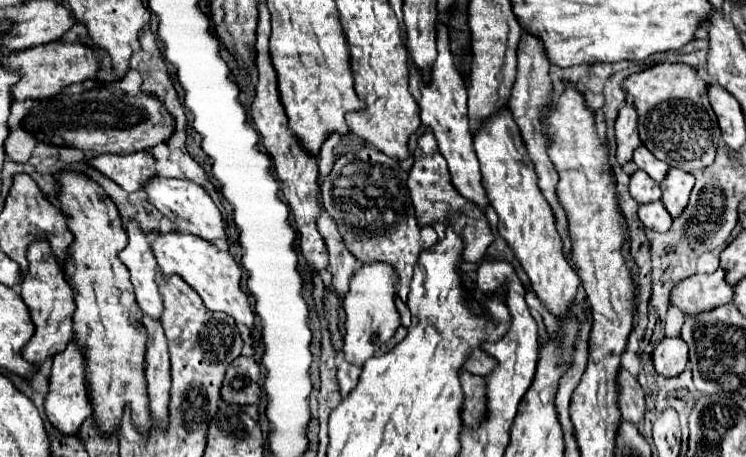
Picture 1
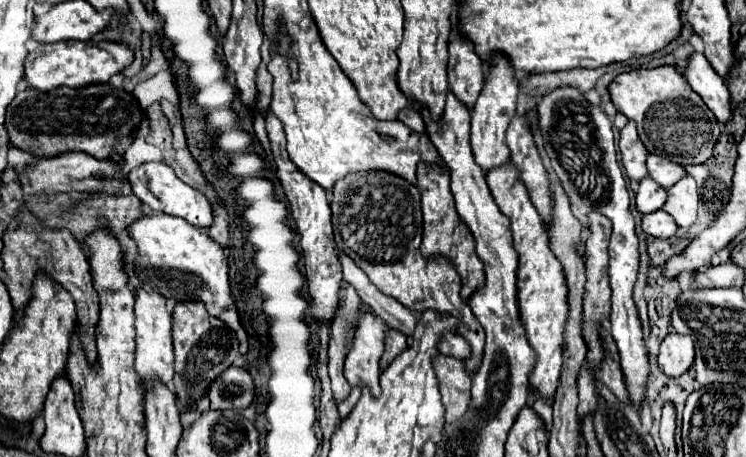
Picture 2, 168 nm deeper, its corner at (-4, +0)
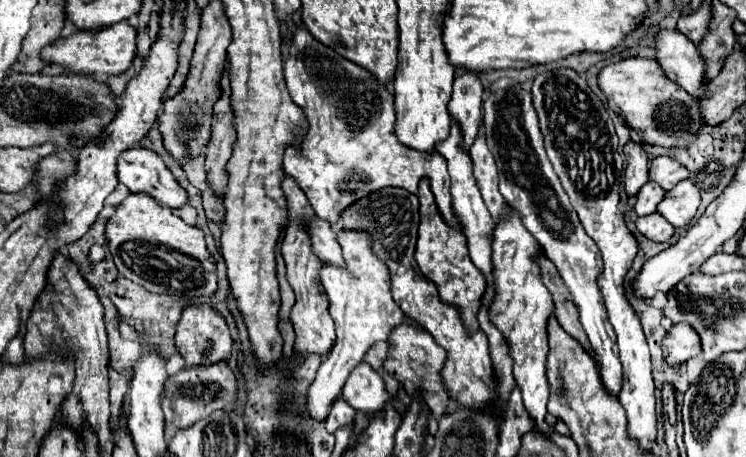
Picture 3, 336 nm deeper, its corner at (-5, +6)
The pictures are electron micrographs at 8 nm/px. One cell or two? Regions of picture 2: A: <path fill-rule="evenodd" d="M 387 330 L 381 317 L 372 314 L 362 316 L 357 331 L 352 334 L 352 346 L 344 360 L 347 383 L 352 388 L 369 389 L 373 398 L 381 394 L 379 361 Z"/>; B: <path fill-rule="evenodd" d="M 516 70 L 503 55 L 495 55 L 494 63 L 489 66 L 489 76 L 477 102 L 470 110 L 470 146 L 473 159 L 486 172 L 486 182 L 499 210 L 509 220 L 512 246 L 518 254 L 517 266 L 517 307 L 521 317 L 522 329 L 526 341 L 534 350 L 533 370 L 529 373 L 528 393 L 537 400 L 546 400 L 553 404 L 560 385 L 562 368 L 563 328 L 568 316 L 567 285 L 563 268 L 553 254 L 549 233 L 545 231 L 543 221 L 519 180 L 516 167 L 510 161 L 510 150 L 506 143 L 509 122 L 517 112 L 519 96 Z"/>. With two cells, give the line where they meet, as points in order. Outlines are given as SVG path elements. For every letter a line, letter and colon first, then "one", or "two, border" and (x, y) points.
A: one
B: two, border (509, 161), (497, 167), (486, 173)

